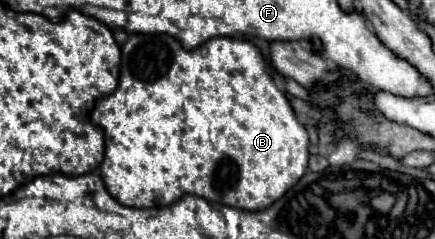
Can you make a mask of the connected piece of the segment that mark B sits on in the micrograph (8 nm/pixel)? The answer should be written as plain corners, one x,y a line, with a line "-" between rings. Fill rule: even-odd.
130,35
130,39
122,45
122,71
120,71
122,87
118,83
116,91
104,99
96,101
96,107
90,115
90,121
96,123
104,131
106,153
100,163
100,173
104,185
110,195
128,207
164,207
178,201
182,195
198,195
208,201
216,201
230,207
240,207
244,211
262,211
270,207
276,199
280,199
290,187
294,187
308,167
308,133
298,123
288,99
274,85
272,77
266,71
266,61
256,45
242,39
216,37
208,39
200,47
186,51
174,37
170,35

